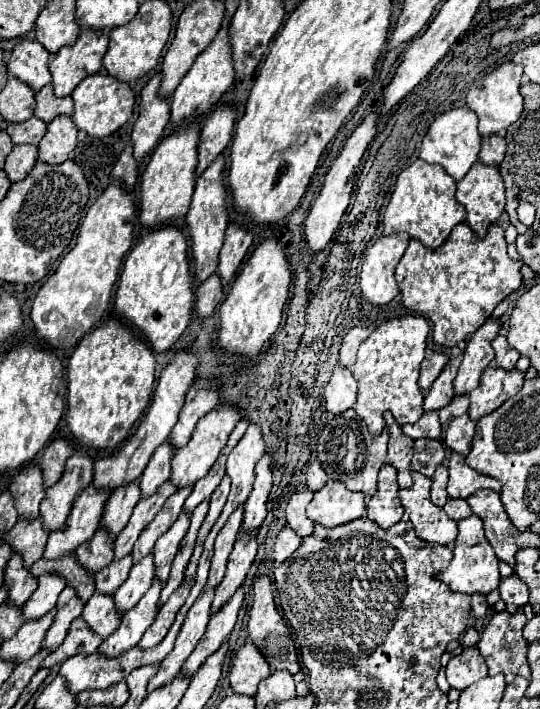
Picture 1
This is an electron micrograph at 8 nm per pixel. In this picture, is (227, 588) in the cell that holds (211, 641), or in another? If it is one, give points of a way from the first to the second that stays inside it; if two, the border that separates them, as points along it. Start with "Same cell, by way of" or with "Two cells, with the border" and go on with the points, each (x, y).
Two cells, with the border (211, 615), (217, 614), (224, 607), (224, 604), (241, 589)

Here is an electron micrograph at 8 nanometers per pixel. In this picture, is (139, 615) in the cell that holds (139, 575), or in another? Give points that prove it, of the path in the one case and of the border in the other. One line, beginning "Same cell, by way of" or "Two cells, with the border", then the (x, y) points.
Two cells, with the border (121, 619), (123, 619), (126, 612), (129, 612), (129, 609), (138, 604), (140, 598), (150, 589), (155, 579)

